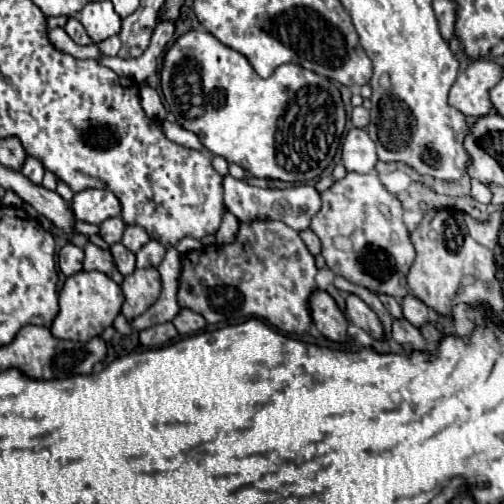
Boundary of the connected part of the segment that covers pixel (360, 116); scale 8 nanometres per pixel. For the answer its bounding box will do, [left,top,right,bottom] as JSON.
[351,107,369,129]

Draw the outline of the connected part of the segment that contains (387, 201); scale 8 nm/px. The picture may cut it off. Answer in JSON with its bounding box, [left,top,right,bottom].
[311,173,415,301]

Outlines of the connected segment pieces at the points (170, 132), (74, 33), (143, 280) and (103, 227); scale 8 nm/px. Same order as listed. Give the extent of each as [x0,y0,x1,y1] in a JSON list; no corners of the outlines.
[[163,121,203,151],[63,17,93,45],[121,267,161,321],[99,217,125,245]]

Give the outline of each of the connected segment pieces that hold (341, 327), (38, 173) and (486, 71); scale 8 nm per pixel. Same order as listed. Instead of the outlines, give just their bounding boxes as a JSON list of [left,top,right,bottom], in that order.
[[309,289,347,341],[21,155,43,185],[449,59,501,117]]

